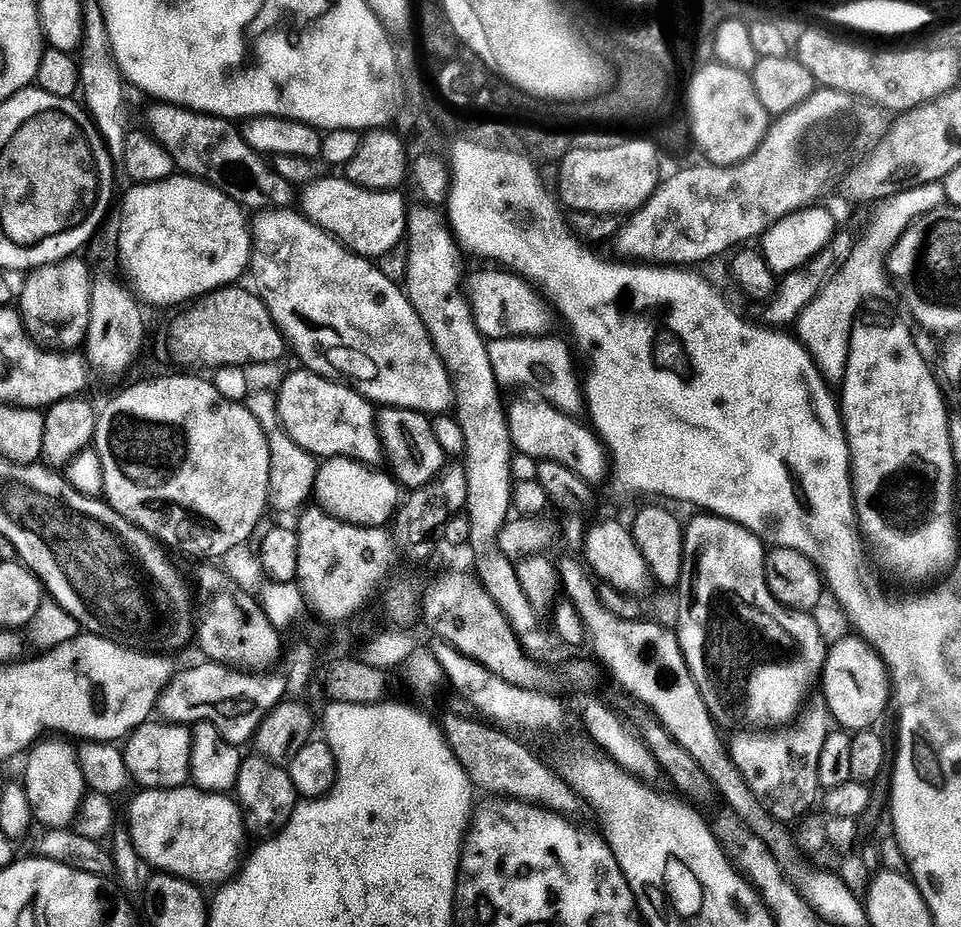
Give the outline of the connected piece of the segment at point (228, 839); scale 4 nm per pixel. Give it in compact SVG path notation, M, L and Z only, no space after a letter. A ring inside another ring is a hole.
M195 786L179 789L178 796L180 800L165 806L165 813L158 805L148 805L144 800L138 801L129 810L128 816L133 820L130 831L137 854L141 858L168 856L172 848L180 848L178 875L181 880L190 880L197 886L223 886L229 883L241 871L245 859L246 816L241 805L231 795L201 792ZM164 823L180 824L180 836L171 836Z

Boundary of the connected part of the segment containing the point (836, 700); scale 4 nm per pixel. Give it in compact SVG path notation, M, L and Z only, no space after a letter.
M863 638L840 640L831 645L828 660L824 663L822 692L824 700L832 711L841 729L853 734L873 727L872 724L884 712L888 704L890 673L883 656Z

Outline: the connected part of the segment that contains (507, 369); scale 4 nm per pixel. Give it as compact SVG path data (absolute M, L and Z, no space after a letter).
M509 338L493 339L488 345L490 363L501 389L517 388L537 396L537 401L567 414L576 414L586 404L582 391L582 380L576 377L576 364L572 352L560 340L552 338Z

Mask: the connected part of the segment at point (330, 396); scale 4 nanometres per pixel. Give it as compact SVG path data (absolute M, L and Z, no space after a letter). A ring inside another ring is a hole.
M299 371L286 377L278 391L280 421L290 438L317 458L346 456L369 466L383 465L386 453L380 440L377 409L355 387L323 380L323 375L315 372Z

